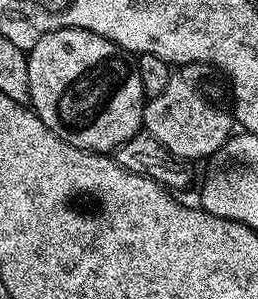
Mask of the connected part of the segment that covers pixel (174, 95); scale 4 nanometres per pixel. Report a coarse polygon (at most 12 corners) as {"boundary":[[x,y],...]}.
{"boundary":[[186,79],[146,99],[145,134],[183,161],[209,160],[232,115]]}

